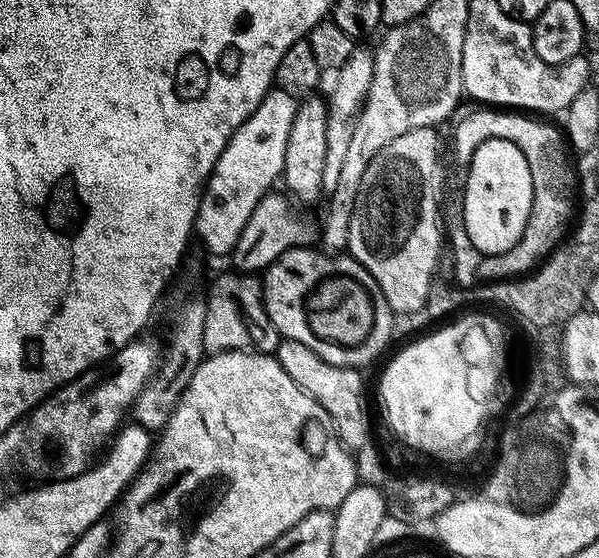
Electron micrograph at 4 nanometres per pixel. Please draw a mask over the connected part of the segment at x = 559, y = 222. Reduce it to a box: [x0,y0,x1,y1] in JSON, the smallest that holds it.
[452,106,578,266]

